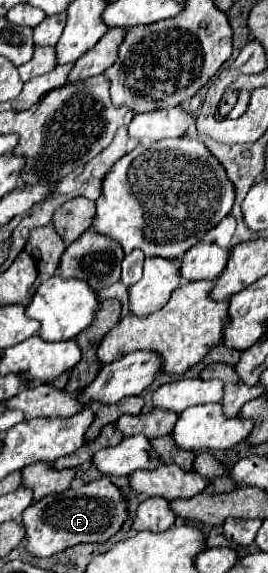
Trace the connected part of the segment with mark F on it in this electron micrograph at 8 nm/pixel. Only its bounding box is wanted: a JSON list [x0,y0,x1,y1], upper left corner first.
[23,477,125,557]

